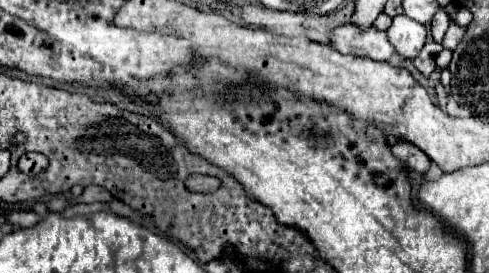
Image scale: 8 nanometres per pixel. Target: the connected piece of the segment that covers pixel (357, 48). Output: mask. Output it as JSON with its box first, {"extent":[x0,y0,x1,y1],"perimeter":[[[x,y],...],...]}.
{"extent":[330,24,394,60],"perimeter":[[[344,24],[336,28],[332,36],[334,36],[334,42],[330,46],[342,54],[354,54],[354,56],[364,56],[372,60],[388,60],[394,54],[394,48],[388,42],[386,32],[378,32],[376,28],[358,32],[356,26]]]}

